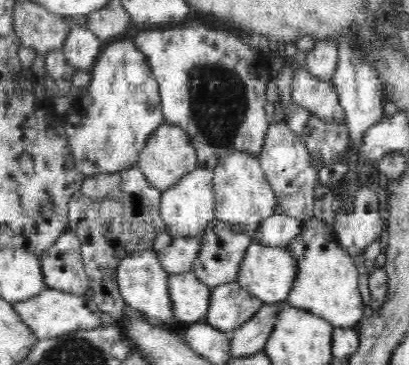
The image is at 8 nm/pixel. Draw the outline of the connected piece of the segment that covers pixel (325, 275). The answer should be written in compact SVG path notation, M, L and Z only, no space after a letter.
M313 217L303 222L300 232L286 245L297 260L296 281L288 293L286 303L311 312L331 322L334 328L351 328L358 323L368 308L364 306L357 288L358 269L350 253L337 241L326 223Z

